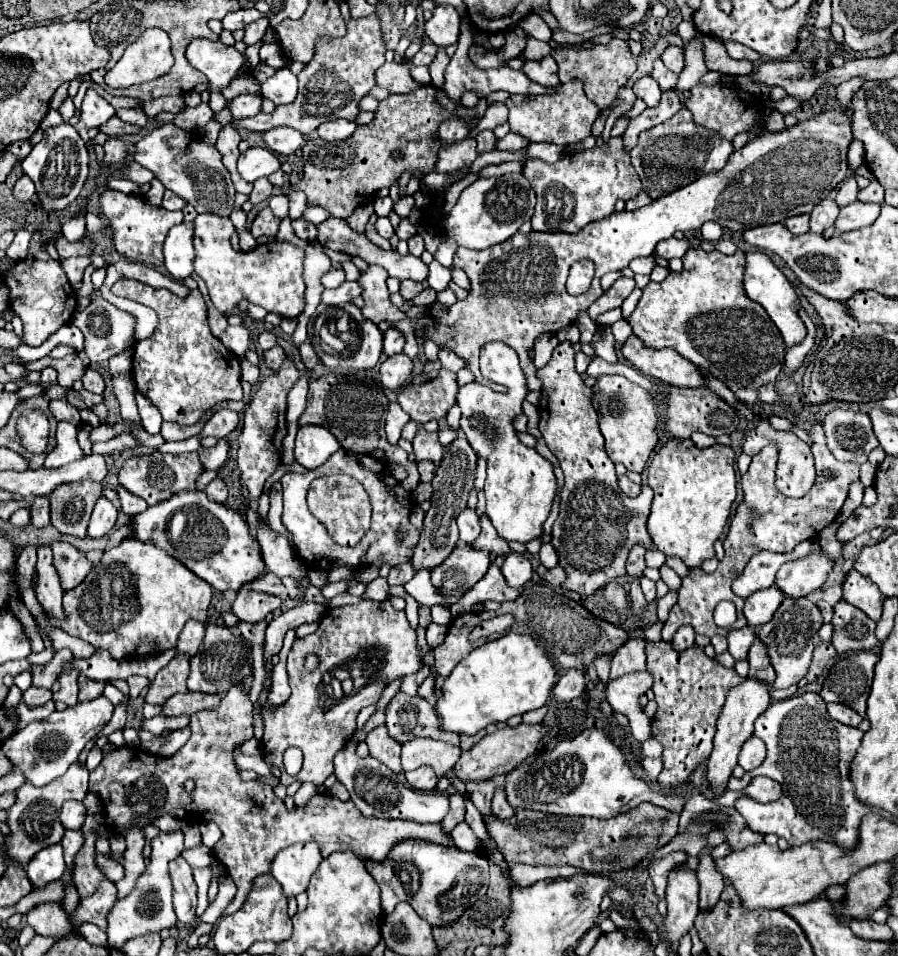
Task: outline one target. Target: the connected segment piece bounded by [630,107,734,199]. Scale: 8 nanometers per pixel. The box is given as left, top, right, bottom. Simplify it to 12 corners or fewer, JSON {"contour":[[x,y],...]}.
{"contour":[[682,107],[630,157],[652,199],[722,169],[732,141]]}

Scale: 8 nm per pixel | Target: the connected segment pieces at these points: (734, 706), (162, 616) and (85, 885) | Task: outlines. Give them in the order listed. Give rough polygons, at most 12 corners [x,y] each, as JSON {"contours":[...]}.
{"contours":[[[744,679],[728,691],[716,721],[708,781],[718,797],[770,685]],[[136,537],[64,593],[56,627],[114,659],[174,649],[212,587]],[[94,816],[82,827],[86,841],[74,861],[80,897],[94,893],[104,879],[96,867]]]}

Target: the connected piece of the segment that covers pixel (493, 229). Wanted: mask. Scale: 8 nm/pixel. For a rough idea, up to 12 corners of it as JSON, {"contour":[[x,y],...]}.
{"contour":[[522,173],[480,177],[444,219],[468,249],[510,239],[534,213]]}

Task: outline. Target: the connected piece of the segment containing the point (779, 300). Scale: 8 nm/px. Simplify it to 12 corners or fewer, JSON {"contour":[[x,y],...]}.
{"contour":[[746,253],[744,291],[786,347],[806,335],[800,299],[766,253]]}

